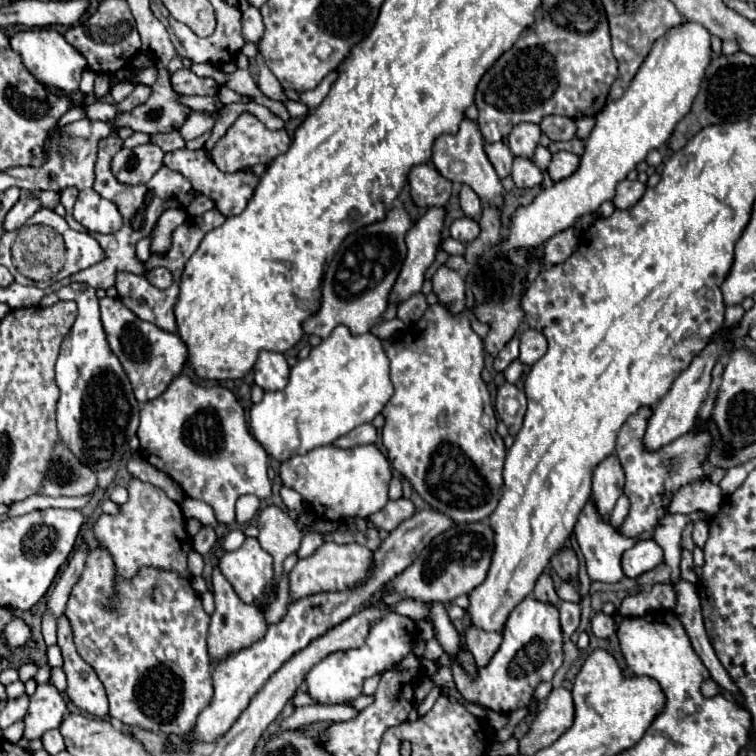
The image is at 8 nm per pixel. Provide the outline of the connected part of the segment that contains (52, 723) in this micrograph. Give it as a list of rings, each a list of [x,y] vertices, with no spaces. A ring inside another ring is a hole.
[[[37,684],[35,694],[31,696],[31,704],[25,720],[25,738],[35,740],[41,738],[43,732],[51,728],[59,728],[59,722],[67,714],[67,704],[61,692],[53,684]]]

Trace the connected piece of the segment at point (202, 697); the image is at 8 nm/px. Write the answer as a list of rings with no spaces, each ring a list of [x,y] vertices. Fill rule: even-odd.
[[[97,546],[95,550],[89,552],[87,556],[87,564],[85,570],[79,578],[79,582],[73,586],[71,594],[69,594],[69,602],[67,602],[67,610],[65,610],[71,626],[73,626],[73,636],[75,636],[75,646],[79,656],[97,672],[99,680],[103,682],[107,696],[109,696],[109,716],[117,718],[123,724],[129,726],[141,726],[149,732],[163,732],[163,734],[177,734],[183,736],[191,730],[191,726],[195,724],[197,714],[211,702],[211,674],[209,674],[209,652],[207,652],[207,630],[209,630],[209,622],[211,616],[203,610],[201,606],[201,598],[195,594],[195,590],[191,588],[189,578],[183,578],[181,574],[177,574],[175,570],[159,570],[159,568],[151,568],[151,566],[143,566],[133,578],[123,578],[117,574],[113,556],[109,554],[109,550],[105,546]],[[115,600],[115,608],[109,608],[109,602]]]

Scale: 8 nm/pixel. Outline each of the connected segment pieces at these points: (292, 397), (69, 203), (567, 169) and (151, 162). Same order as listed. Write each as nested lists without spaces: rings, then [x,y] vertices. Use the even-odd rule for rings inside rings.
[[[339,324],[329,338],[291,368],[289,382],[281,392],[265,392],[263,400],[253,404],[249,428],[265,452],[283,462],[295,454],[333,444],[355,426],[371,422],[393,392],[383,340],[371,332],[353,336],[347,326]]]
[[[65,188],[65,190],[59,192],[59,196],[61,196],[61,204],[63,204],[65,210],[67,210],[65,220],[67,220],[71,226],[75,226],[77,220],[73,218],[73,204],[75,204],[75,200],[77,200],[77,190],[75,190],[75,188]]]
[[[557,152],[557,154],[553,154],[553,160],[551,160],[547,172],[549,172],[551,180],[559,182],[559,180],[569,178],[579,168],[579,164],[581,164],[581,158],[577,154],[573,154],[573,152]]]
[[[155,144],[121,148],[111,160],[113,176],[123,184],[147,184],[163,166],[163,150]]]

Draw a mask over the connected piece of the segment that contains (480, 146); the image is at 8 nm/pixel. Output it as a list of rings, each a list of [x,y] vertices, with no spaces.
[[[465,118],[455,134],[441,134],[433,144],[433,158],[431,162],[435,168],[451,182],[461,182],[471,186],[483,202],[491,206],[499,206],[503,202],[503,186],[499,176],[495,174],[495,168],[491,166],[487,154],[485,154],[485,138],[479,130],[479,124],[471,118]]]

